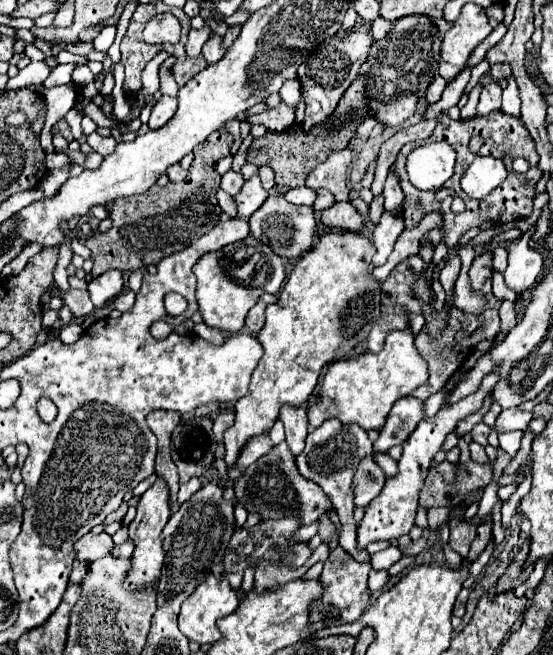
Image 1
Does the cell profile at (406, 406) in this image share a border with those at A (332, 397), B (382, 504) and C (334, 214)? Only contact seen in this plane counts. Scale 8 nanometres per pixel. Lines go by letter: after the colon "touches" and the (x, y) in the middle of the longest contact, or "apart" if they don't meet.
A: touches (391, 408)
B: touches (412, 431)
C: apart

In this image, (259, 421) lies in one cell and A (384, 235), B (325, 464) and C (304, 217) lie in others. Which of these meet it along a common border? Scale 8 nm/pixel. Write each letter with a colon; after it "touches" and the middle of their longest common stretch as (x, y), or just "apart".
A: touches (374, 246)
B: apart
C: touches (309, 250)

